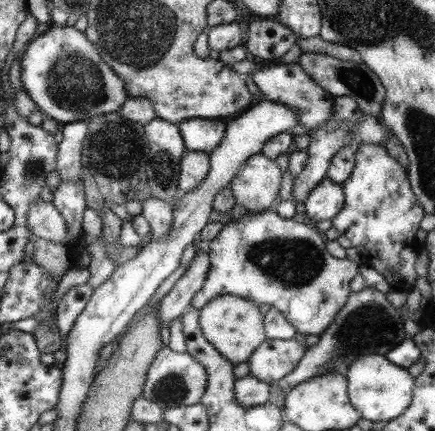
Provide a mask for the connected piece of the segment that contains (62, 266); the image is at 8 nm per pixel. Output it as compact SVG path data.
M41 238L33 243L31 258L33 262L49 272L52 278L59 279L71 267L68 252L60 243L56 244Z

